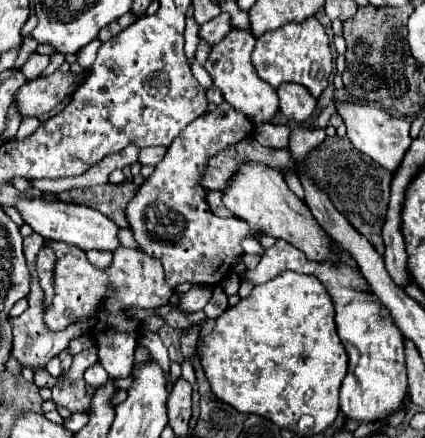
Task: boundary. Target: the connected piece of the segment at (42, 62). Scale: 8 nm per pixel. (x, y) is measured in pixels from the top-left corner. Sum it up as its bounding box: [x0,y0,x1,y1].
[21,54,49,80]

